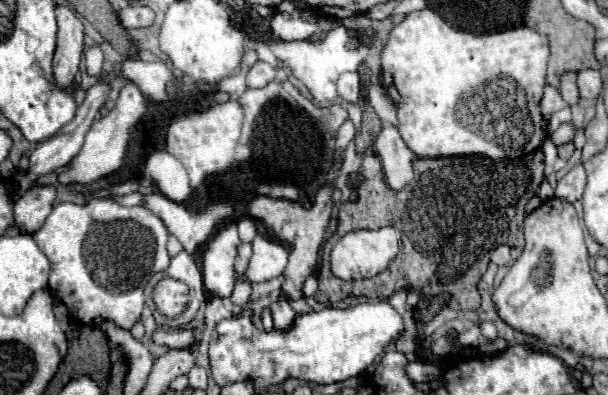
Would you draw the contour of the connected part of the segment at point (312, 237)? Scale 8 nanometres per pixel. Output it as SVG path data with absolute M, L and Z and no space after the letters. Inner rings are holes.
M322 187L316 195L316 201L312 209L296 209L296 201L284 201L284 199L270 199L270 197L256 197L250 201L248 211L250 217L260 219L272 235L276 235L280 241L290 245L290 257L288 265L284 269L284 283L282 283L282 297L284 299L302 299L302 285L304 281L314 273L318 263L318 251L332 215L332 187Z

